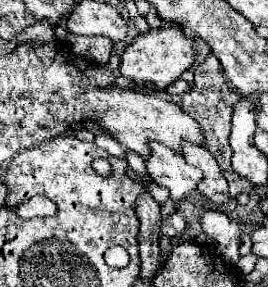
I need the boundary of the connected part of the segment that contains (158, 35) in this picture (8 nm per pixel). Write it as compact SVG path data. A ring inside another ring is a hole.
M169 24L161 28L149 28L145 34L135 36L133 42L123 50L119 70L123 76L163 90L193 66L195 54L195 40L185 34L183 26Z

